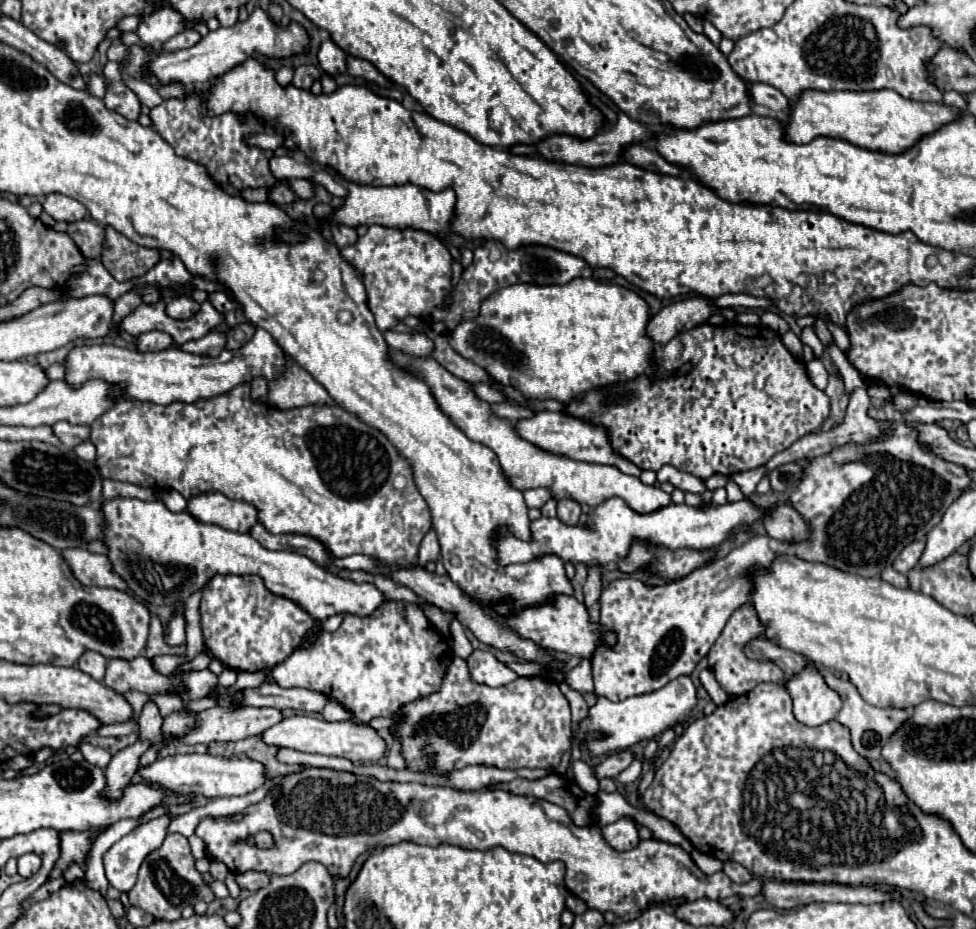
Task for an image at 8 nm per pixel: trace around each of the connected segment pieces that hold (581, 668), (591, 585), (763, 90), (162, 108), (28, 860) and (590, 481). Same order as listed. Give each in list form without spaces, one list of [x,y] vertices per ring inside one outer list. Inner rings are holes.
[[[583,658],[579,666],[575,666],[571,672],[567,672],[567,684],[577,692],[593,692],[593,678],[591,678],[591,662]]]
[[[589,568],[589,576],[587,576],[587,582],[583,586],[583,596],[585,596],[585,606],[587,610],[599,602],[599,596],[601,596],[601,568]]]
[[[747,82],[747,90],[749,90],[749,96],[755,104],[763,104],[775,112],[787,112],[789,110],[789,100],[769,84]]]
[[[193,90],[191,96],[185,100],[169,98],[163,104],[155,106],[151,110],[153,128],[161,134],[161,138],[173,146],[175,154],[189,158],[193,162],[199,162],[207,166],[209,174],[219,184],[231,184],[235,190],[245,188],[273,188],[273,196],[269,196],[269,202],[273,204],[291,204],[297,202],[297,194],[289,188],[287,180],[277,180],[269,172],[269,160],[265,158],[261,148],[249,148],[243,138],[251,132],[261,132],[263,124],[259,124],[253,116],[247,116],[243,122],[235,114],[221,114],[221,116],[207,116],[203,94],[199,90]]]
[[[23,854],[19,858],[19,874],[23,878],[33,876],[39,870],[39,866],[41,866],[41,858],[37,854]]]
[[[391,350],[391,360],[401,366],[401,368],[409,368],[415,366],[413,372],[419,374],[433,390],[435,400],[439,402],[439,408],[455,422],[457,428],[461,428],[471,440],[481,442],[485,446],[489,446],[497,456],[499,462],[507,474],[507,478],[511,480],[511,484],[519,490],[527,490],[527,488],[537,488],[537,486],[547,486],[553,492],[553,498],[573,498],[579,504],[589,504],[589,506],[597,506],[599,502],[603,502],[605,498],[611,496],[619,496],[623,498],[635,512],[651,512],[657,510],[659,506],[667,506],[671,504],[671,496],[665,494],[661,488],[657,486],[645,486],[639,478],[635,476],[627,476],[621,470],[613,468],[613,466],[599,466],[599,464],[587,464],[587,462],[577,462],[577,460],[569,460],[565,456],[555,456],[549,454],[529,442],[525,442],[523,438],[517,436],[517,432],[513,430],[513,426],[495,416],[489,408],[487,402],[479,400],[475,396],[475,392],[469,390],[469,382],[455,378],[453,374],[449,374],[443,366],[439,366],[433,358],[425,356],[425,358],[411,358],[405,354],[399,354],[395,350]]]

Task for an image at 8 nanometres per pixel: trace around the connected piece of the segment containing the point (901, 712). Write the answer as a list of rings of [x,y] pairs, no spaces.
[[[817,666],[817,670],[819,670],[819,674],[825,678],[827,686],[833,688],[833,690],[841,696],[841,700],[843,700],[843,708],[841,708],[841,712],[837,714],[837,722],[849,728],[853,748],[855,748],[861,756],[865,756],[865,758],[875,758],[875,760],[879,760],[879,758],[881,758],[881,748],[883,748],[883,744],[885,744],[887,738],[895,732],[895,726],[899,726],[899,722],[905,722],[905,718],[909,716],[909,712],[907,712],[905,708],[891,708],[891,706],[889,706],[889,708],[879,708],[879,706],[873,706],[873,704],[869,704],[869,702],[865,702],[865,700],[861,698],[861,694],[855,690],[855,686],[851,686],[849,680],[841,680],[841,678],[833,676],[833,674],[831,674],[827,668],[823,668],[823,666]]]

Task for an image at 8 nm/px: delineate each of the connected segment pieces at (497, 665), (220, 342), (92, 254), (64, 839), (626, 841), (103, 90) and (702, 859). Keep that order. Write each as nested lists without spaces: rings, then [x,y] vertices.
[[[475,650],[469,658],[467,658],[467,664],[469,664],[469,672],[471,672],[471,678],[477,682],[477,684],[487,684],[487,686],[503,686],[511,680],[518,678],[518,675],[507,668],[503,662],[499,662],[495,658],[493,652],[483,652],[483,650]]]
[[[213,330],[199,340],[185,342],[181,348],[187,352],[193,352],[193,354],[219,354],[219,350],[223,350],[225,344],[227,344],[227,336],[223,332]]]
[[[79,220],[69,224],[67,234],[73,238],[77,248],[85,254],[85,258],[101,260],[103,244],[105,244],[105,228],[93,220]]]
[[[83,830],[83,832],[61,832],[59,840],[61,840],[61,854],[49,874],[49,880],[53,878],[63,878],[65,870],[71,864],[85,864],[85,858],[93,846],[93,842],[97,840],[101,832],[99,830]]]
[[[619,818],[613,824],[607,824],[601,828],[603,838],[607,840],[607,844],[619,852],[623,850],[633,850],[639,844],[639,834],[637,834],[637,826],[631,818]]]
[[[91,74],[91,78],[89,78],[89,84],[87,84],[87,92],[91,94],[91,96],[95,96],[95,98],[103,98],[105,94],[107,94],[107,80],[105,80],[105,76],[101,76],[101,74]]]
[[[693,850],[693,860],[695,860],[695,864],[697,864],[705,874],[713,874],[713,872],[719,872],[719,870],[723,868],[723,862],[721,862],[721,860],[711,858],[711,856],[707,856],[707,854],[703,854],[703,852],[697,852],[697,850]]]

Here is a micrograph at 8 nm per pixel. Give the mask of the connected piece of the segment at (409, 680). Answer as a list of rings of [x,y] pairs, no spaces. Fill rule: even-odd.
[[[387,606],[387,610],[383,610],[383,614],[375,614],[375,618],[351,618],[351,614],[347,614],[335,632],[325,632],[307,650],[295,650],[285,662],[275,666],[271,674],[283,688],[301,686],[319,690],[327,694],[327,698],[335,698],[347,706],[347,710],[351,710],[359,720],[369,722],[375,716],[395,714],[403,704],[439,690],[439,682],[447,672],[451,658],[453,652],[445,638],[427,622],[427,618],[423,618],[423,614],[419,614],[419,610],[415,610],[415,606],[407,610],[407,618],[399,618],[399,610],[395,610],[395,606]]]

